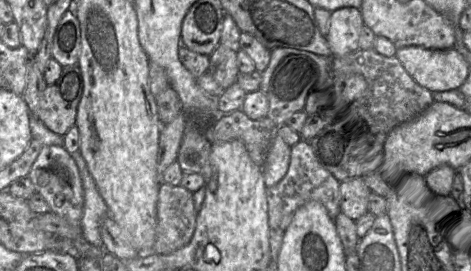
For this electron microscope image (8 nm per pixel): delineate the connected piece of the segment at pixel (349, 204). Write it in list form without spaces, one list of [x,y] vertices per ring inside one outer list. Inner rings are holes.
[[[355,177],[340,183],[341,211],[356,221],[368,212],[369,198],[372,189],[366,177]]]

